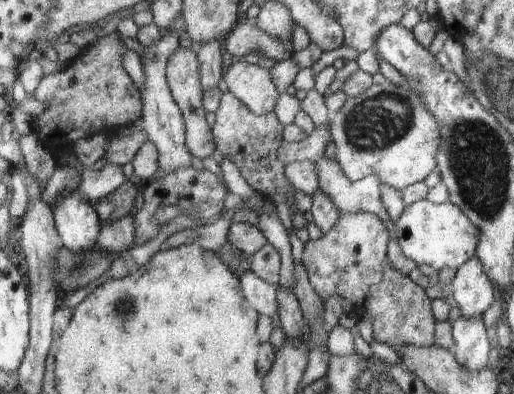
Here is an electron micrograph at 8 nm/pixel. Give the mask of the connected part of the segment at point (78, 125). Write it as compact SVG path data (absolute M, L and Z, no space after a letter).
M119 29L102 36L89 45L80 58L42 80L34 100L38 116L33 131L55 155L59 167L78 163L74 157L76 140L125 131L144 116L146 104L142 90L124 68L122 55L130 51L124 39Z

